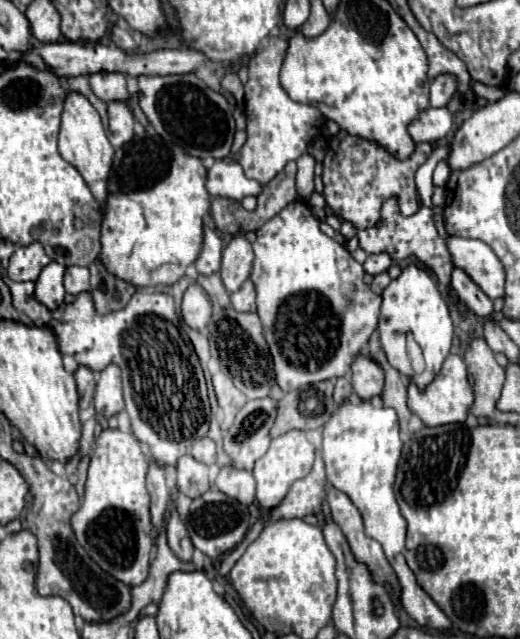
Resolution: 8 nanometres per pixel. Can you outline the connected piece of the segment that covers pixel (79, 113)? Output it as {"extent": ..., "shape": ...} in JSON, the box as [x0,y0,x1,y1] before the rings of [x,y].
{"extent":[58,91,114,205],"shape":[[[74,91],[68,93],[68,101],[64,103],[64,117],[62,117],[62,129],[60,129],[58,147],[60,147],[62,157],[72,167],[76,167],[76,171],[84,177],[84,181],[90,187],[96,201],[100,205],[104,205],[106,197],[108,197],[108,187],[106,187],[108,183],[106,181],[108,181],[108,175],[110,175],[110,169],[112,169],[114,147],[110,145],[106,129],[100,123],[100,115],[90,105],[90,101],[80,93],[74,93]]]}

